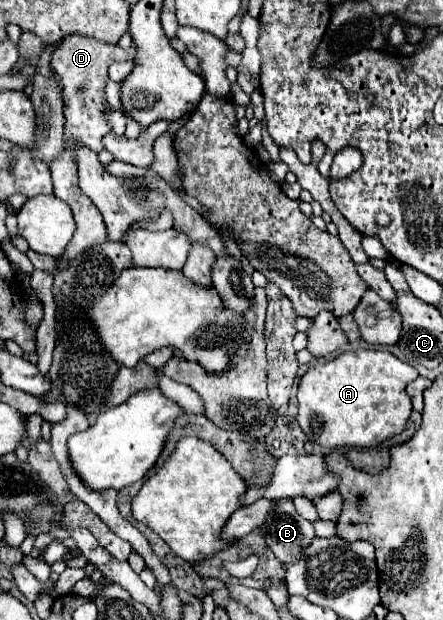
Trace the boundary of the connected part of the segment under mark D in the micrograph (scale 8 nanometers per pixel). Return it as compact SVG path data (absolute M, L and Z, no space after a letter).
M70 34L56 46L56 52L52 54L52 60L50 60L50 68L62 88L66 140L80 140L94 152L100 152L104 148L100 140L104 134L110 132L110 124L102 118L102 108L106 104L106 96L104 96L104 84L108 78L106 68L114 60L132 60L132 58L134 58L134 48L122 50L118 46L98 42L82 34Z

